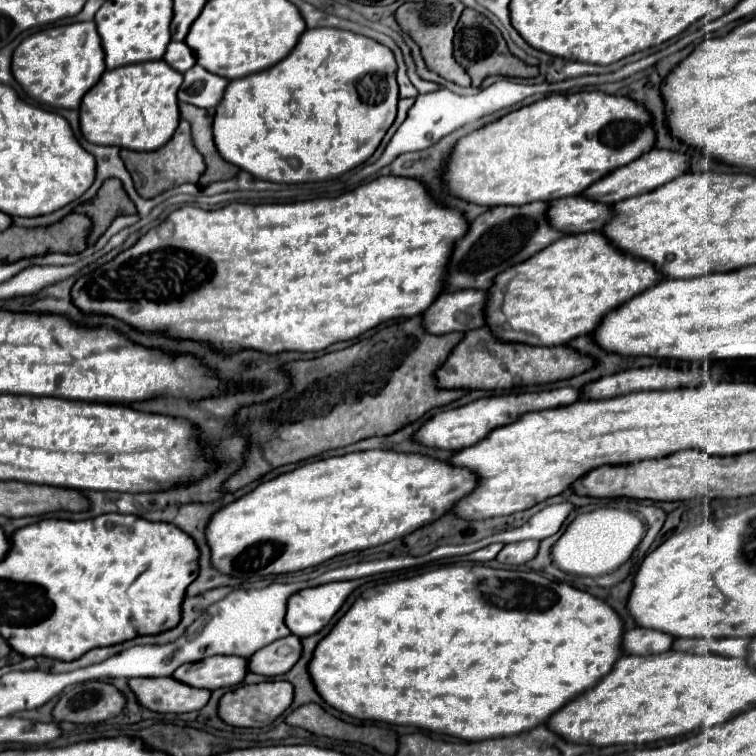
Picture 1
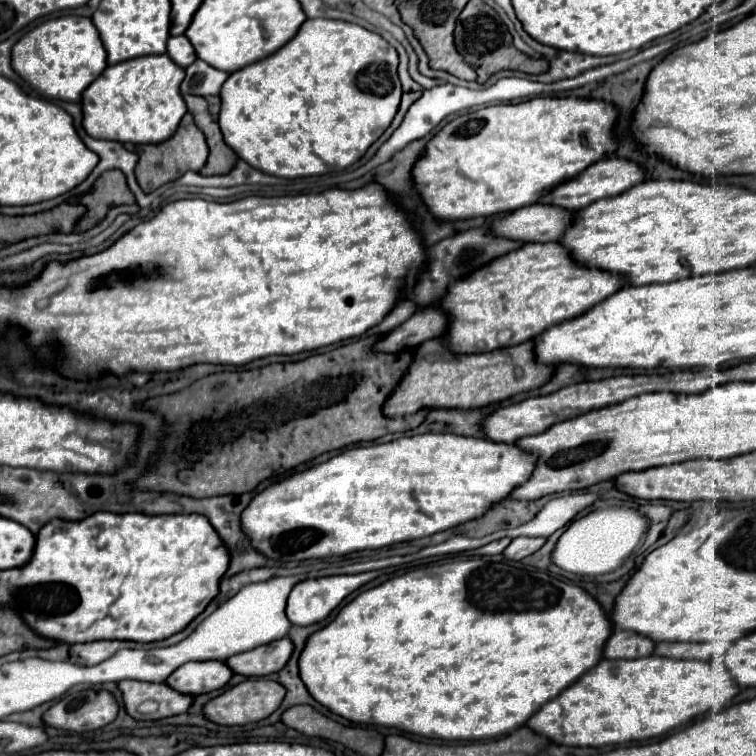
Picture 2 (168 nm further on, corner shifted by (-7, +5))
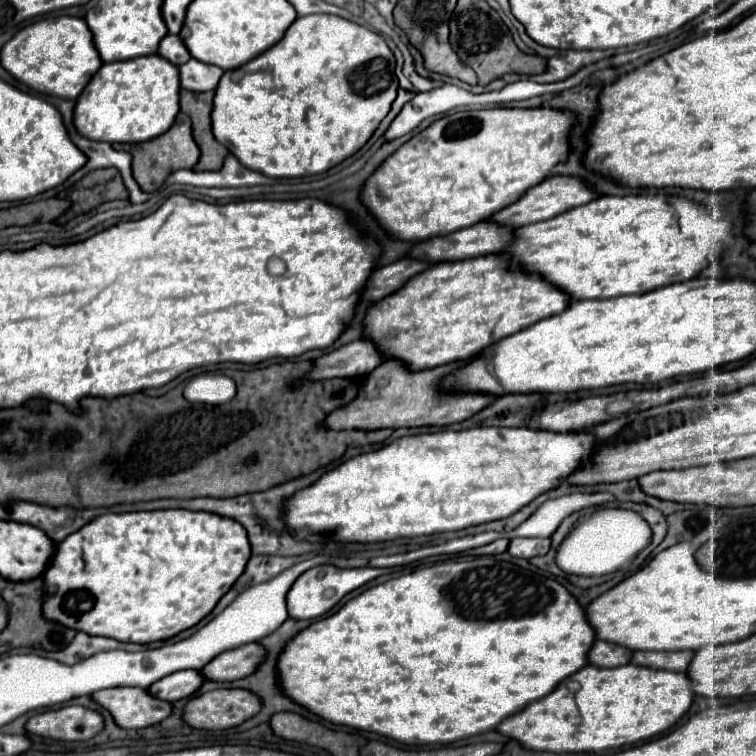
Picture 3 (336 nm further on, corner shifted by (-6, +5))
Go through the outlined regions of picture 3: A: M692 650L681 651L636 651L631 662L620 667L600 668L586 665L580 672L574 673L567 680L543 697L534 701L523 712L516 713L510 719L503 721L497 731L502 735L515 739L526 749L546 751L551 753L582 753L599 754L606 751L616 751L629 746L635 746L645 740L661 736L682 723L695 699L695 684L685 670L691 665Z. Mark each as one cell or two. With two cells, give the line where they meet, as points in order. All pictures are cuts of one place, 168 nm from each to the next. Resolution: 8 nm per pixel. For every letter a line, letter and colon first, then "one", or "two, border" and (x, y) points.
A: two, border (631, 662), (653, 668), (684, 671)

